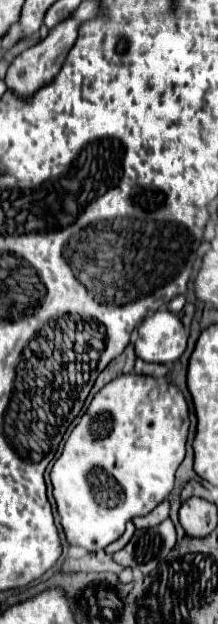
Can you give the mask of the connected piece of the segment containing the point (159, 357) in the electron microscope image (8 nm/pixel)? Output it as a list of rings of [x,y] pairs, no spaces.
[[[157,310],[147,316],[137,328],[135,354],[143,362],[171,364],[187,348],[187,334],[183,324],[169,310]]]

